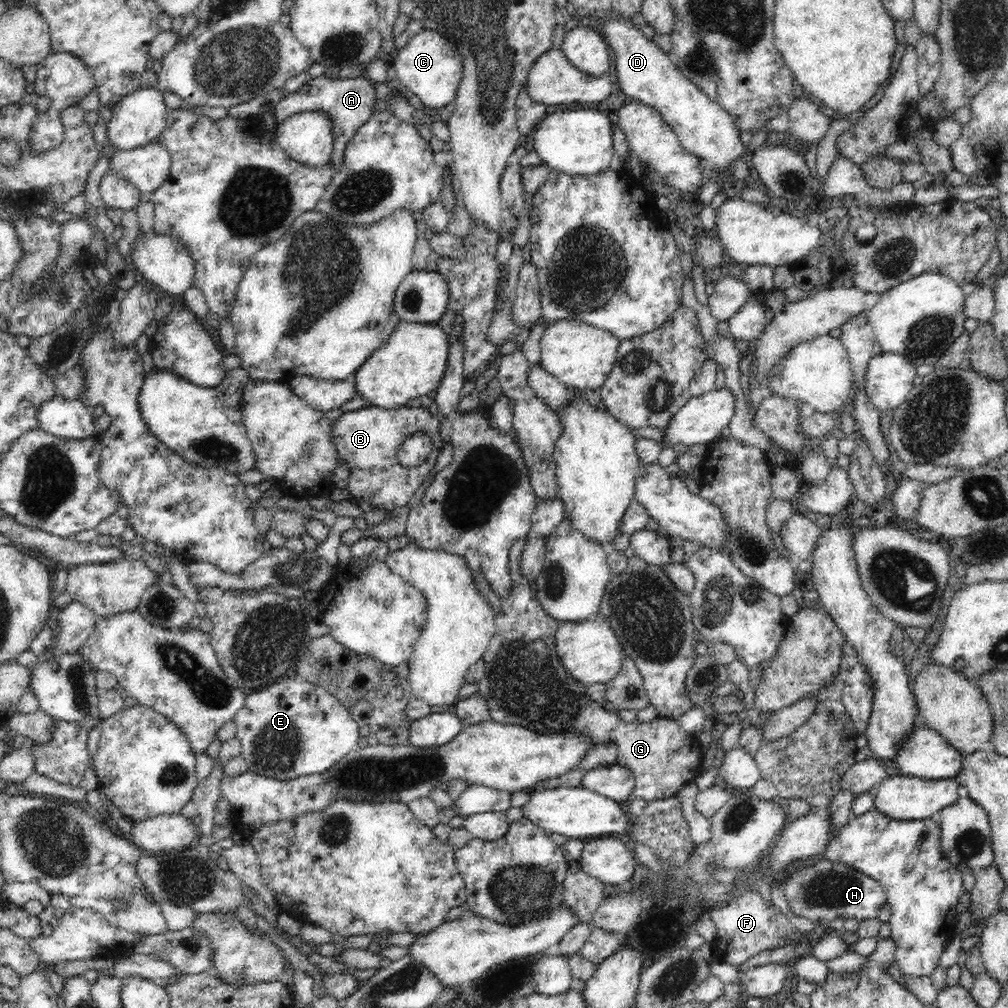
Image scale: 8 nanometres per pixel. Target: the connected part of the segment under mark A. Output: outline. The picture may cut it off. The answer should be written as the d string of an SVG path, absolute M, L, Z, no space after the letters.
M321 75L317 78L311 78L303 86L295 92L285 93L283 98L275 106L273 119L276 124L280 124L282 120L286 120L288 116L298 114L299 112L322 111L332 119L332 135L334 135L334 152L332 167L334 171L338 171L344 161L344 150L348 143L354 138L356 130L360 128L368 119L369 116L376 112L374 105L376 103L376 93L374 93L374 84L366 80L366 77L352 78L329 78Z

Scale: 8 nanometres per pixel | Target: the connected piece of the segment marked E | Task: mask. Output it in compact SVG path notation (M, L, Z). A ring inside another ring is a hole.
M290 674L276 681L270 687L252 691L246 697L244 708L234 716L235 737L241 742L241 757L255 774L268 776L276 780L294 780L300 776L314 776L326 772L338 760L354 748L358 748L358 727L350 712L324 688L318 688L310 682L304 682Z

